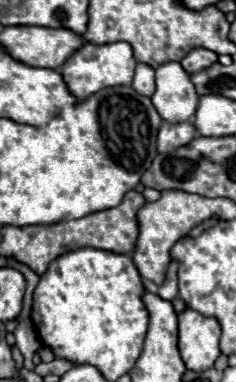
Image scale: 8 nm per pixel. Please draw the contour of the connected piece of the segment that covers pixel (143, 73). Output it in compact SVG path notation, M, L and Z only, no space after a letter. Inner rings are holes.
M137 64L135 78L133 78L131 86L143 96L151 96L155 92L155 70L147 64Z

